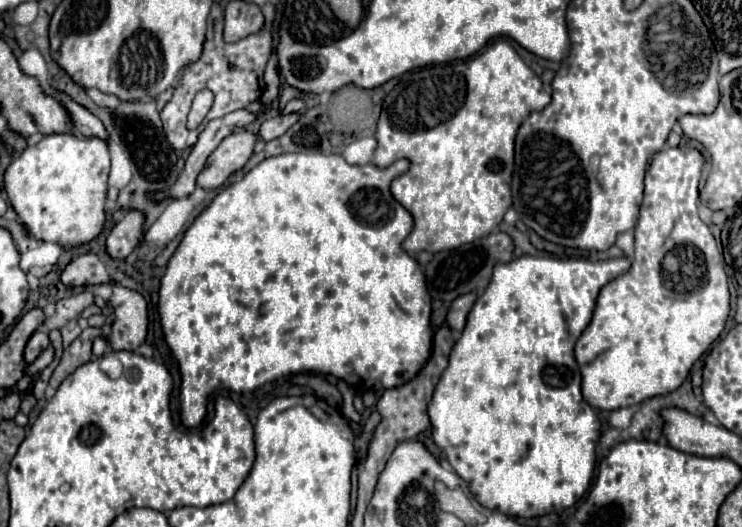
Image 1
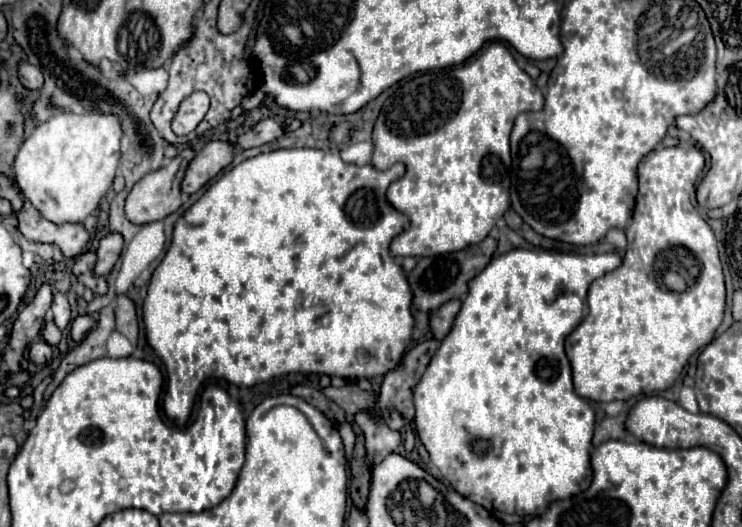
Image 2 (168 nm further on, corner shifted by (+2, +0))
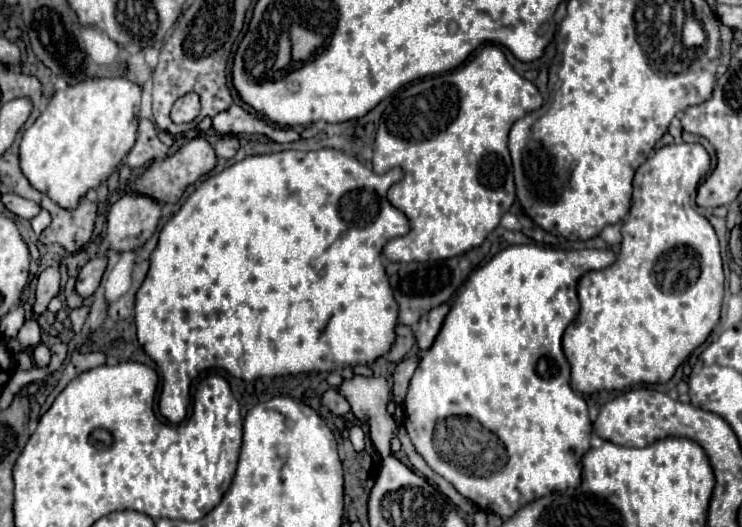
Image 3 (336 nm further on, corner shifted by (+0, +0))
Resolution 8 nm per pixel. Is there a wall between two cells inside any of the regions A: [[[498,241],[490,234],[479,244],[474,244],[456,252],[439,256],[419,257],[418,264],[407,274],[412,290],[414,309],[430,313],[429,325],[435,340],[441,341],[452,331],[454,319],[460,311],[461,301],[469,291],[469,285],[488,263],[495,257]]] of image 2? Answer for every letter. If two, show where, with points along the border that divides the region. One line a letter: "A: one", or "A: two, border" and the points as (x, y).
A: two, border (461, 300), (459, 298), (452, 298), (430, 313)

